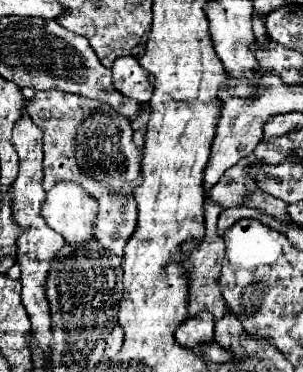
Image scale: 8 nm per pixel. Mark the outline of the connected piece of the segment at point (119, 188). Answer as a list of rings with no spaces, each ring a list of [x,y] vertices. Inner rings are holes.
[[[37,91],[35,97],[27,101],[27,113],[33,119],[33,123],[43,131],[43,153],[45,153],[43,189],[49,191],[61,181],[75,181],[79,187],[83,187],[99,203],[99,215],[95,221],[95,239],[105,247],[105,251],[123,257],[123,249],[137,227],[137,203],[133,197],[133,187],[141,185],[143,181],[141,179],[143,149],[137,147],[131,139],[133,129],[129,125],[129,119],[113,111],[113,107],[109,107],[107,103],[61,91]],[[127,217],[131,219],[131,223],[125,223]]]

